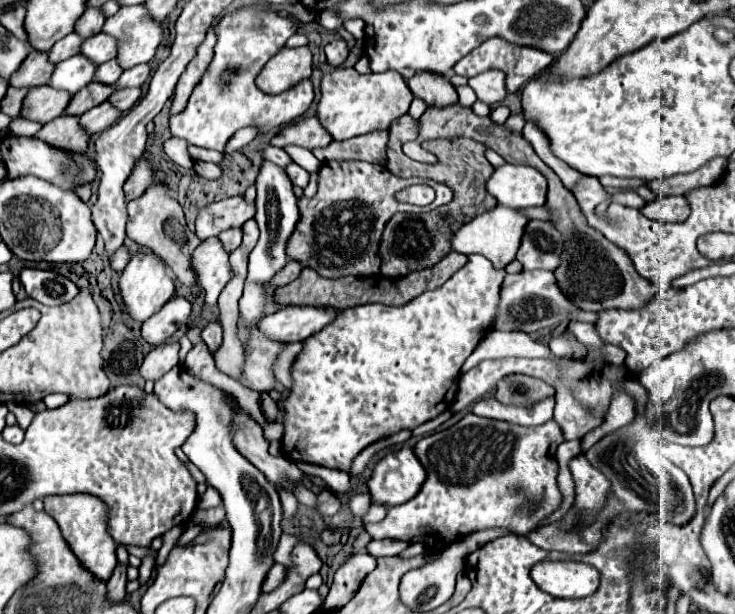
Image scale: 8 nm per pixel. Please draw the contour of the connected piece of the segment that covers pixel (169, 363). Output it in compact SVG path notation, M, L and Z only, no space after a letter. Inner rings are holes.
M163 343L153 347L153 351L145 357L141 365L141 375L153 381L163 377L167 371L179 365L179 349L179 343Z

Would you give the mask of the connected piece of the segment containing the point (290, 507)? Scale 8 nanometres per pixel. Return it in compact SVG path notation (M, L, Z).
M279 489L279 497L281 497L281 505L283 505L283 517L293 517L297 513L297 497L285 489Z

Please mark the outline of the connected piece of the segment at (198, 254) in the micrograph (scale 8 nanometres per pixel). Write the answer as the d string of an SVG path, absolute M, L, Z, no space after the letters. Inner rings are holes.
M219 237L203 241L193 251L193 269L199 275L199 285L205 289L205 305L215 307L217 297L231 279L229 253L219 245Z

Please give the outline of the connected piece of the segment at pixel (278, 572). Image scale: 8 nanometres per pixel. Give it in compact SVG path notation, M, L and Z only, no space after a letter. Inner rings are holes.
M275 563L275 565L269 569L269 573L267 573L267 579L265 579L263 591L267 593L267 591L271 591L271 589L279 587L279 585L281 585L281 581L285 579L285 573L287 573L287 569L285 569L281 563Z

